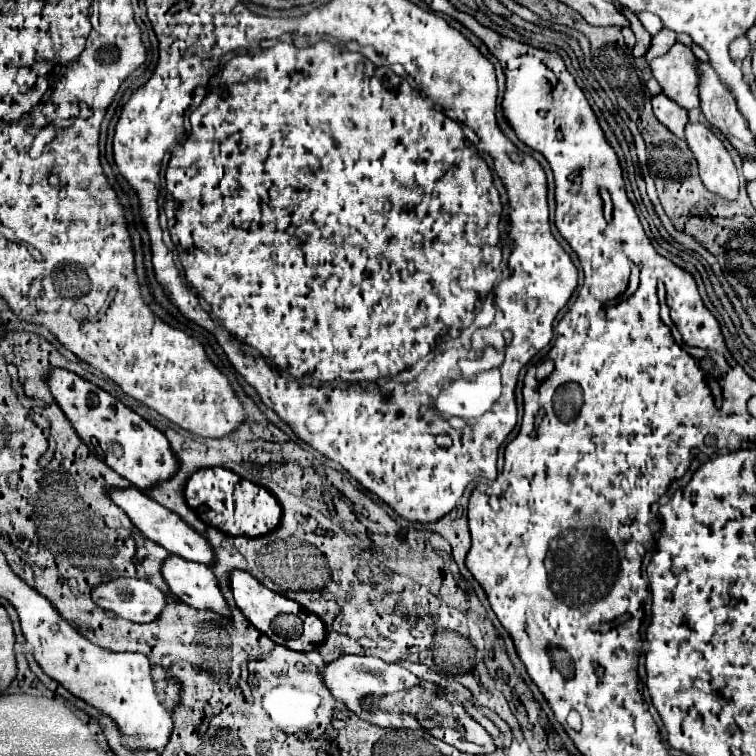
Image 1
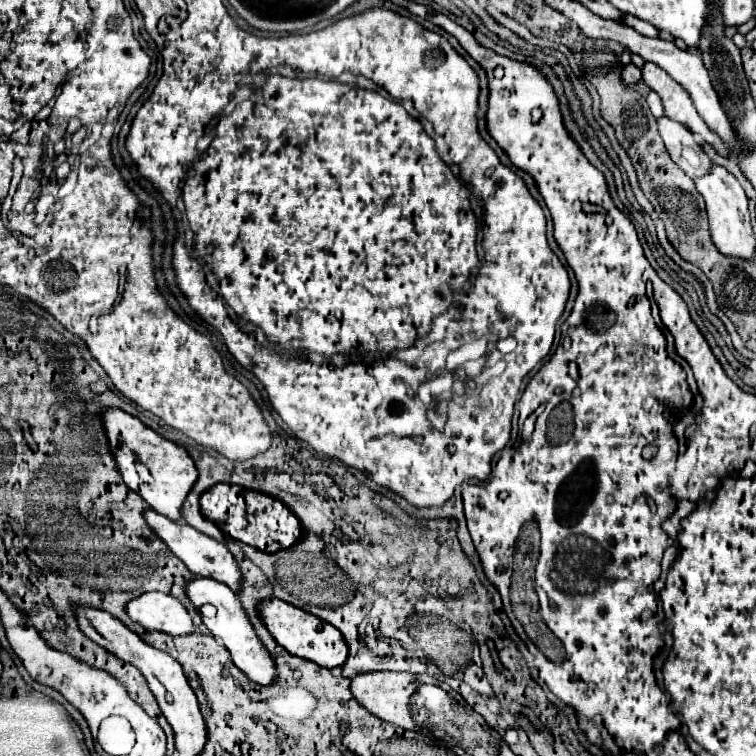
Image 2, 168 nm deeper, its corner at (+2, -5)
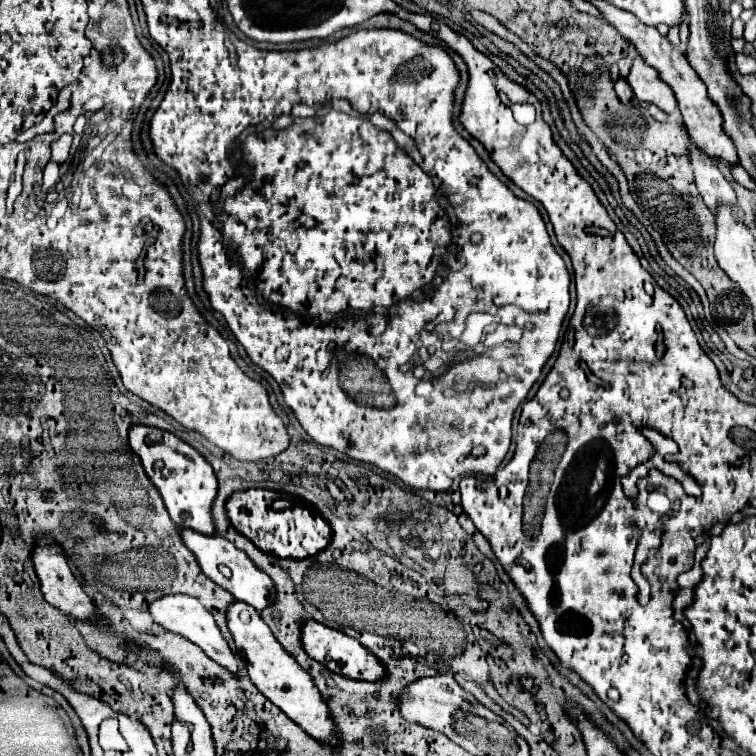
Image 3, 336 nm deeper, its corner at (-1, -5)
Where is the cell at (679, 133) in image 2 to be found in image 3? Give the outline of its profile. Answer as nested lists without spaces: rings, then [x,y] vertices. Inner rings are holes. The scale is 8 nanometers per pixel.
[[[689,144],[689,160],[691,160],[691,168],[695,172],[695,184],[703,196],[705,206],[713,212],[713,216],[717,216],[719,206],[737,204],[731,184],[723,178],[723,174],[717,170],[717,166],[713,166],[713,160],[709,156],[705,156],[703,152],[697,152],[697,148],[693,148],[693,144]]]

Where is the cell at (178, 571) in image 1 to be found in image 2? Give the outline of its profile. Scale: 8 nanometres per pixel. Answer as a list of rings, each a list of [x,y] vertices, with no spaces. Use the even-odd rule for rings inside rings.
[[[196,576],[192,580],[186,582],[184,586],[186,590],[186,596],[190,598],[190,602],[194,604],[194,608],[198,610],[200,604],[212,604],[216,606],[218,614],[214,618],[202,618],[202,624],[214,634],[214,638],[218,642],[222,642],[230,654],[232,654],[232,660],[234,664],[250,678],[254,680],[256,684],[262,684],[262,686],[268,686],[274,682],[274,662],[270,658],[270,652],[266,652],[266,648],[262,646],[262,642],[258,640],[256,632],[252,630],[250,622],[248,622],[248,616],[244,616],[244,610],[240,606],[240,600],[238,596],[222,582],[218,580],[210,580],[210,578],[204,578],[204,576]]]

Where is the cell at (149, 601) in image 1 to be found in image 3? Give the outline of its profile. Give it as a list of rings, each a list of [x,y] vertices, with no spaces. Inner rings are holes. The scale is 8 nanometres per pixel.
[[[171,594],[171,596],[163,596],[155,602],[151,602],[149,612],[153,616],[153,620],[157,624],[161,624],[163,628],[177,632],[181,636],[185,636],[187,640],[191,640],[193,644],[197,644],[211,660],[215,660],[219,666],[223,666],[225,670],[229,670],[235,678],[239,678],[239,670],[237,670],[237,660],[235,654],[231,652],[229,644],[225,642],[225,638],[221,636],[221,630],[213,618],[213,614],[193,596],[185,596],[185,594]]]

